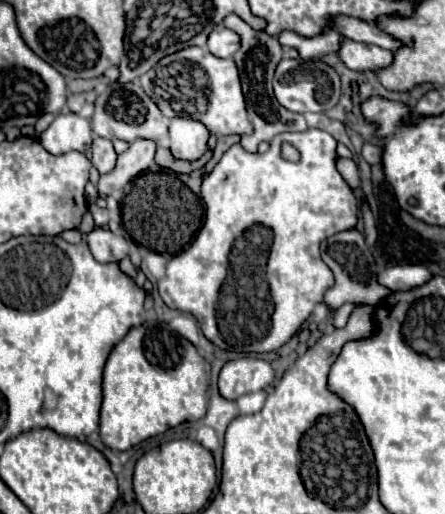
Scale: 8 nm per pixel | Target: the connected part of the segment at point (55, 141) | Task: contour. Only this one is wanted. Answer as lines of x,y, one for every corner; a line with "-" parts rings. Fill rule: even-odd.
69,112
59,114
51,126
39,136
39,142
49,154
61,156
67,152
87,152
93,142
91,122

